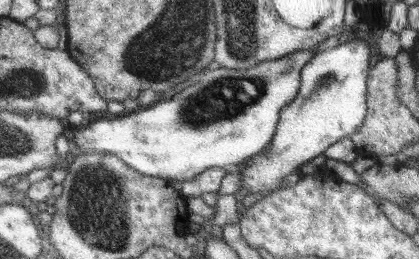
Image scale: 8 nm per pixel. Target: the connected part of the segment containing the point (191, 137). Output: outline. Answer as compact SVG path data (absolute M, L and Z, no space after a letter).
M330 36L316 50L298 50L280 60L264 60L254 68L206 70L202 76L204 80L194 86L188 86L186 90L174 96L166 96L168 100L164 100L162 96L152 106L140 106L132 112L106 116L100 120L94 118L86 128L72 128L68 132L72 154L112 154L144 176L164 178L172 182L190 182L194 176L200 176L200 172L208 168L236 170L238 164L250 160L252 156L260 154L268 144L272 144L272 136L276 136L276 124L280 120L282 108L286 108L286 104L290 104L300 90L302 68L312 60L314 54L324 52L328 48L336 48L340 42L342 38Z

